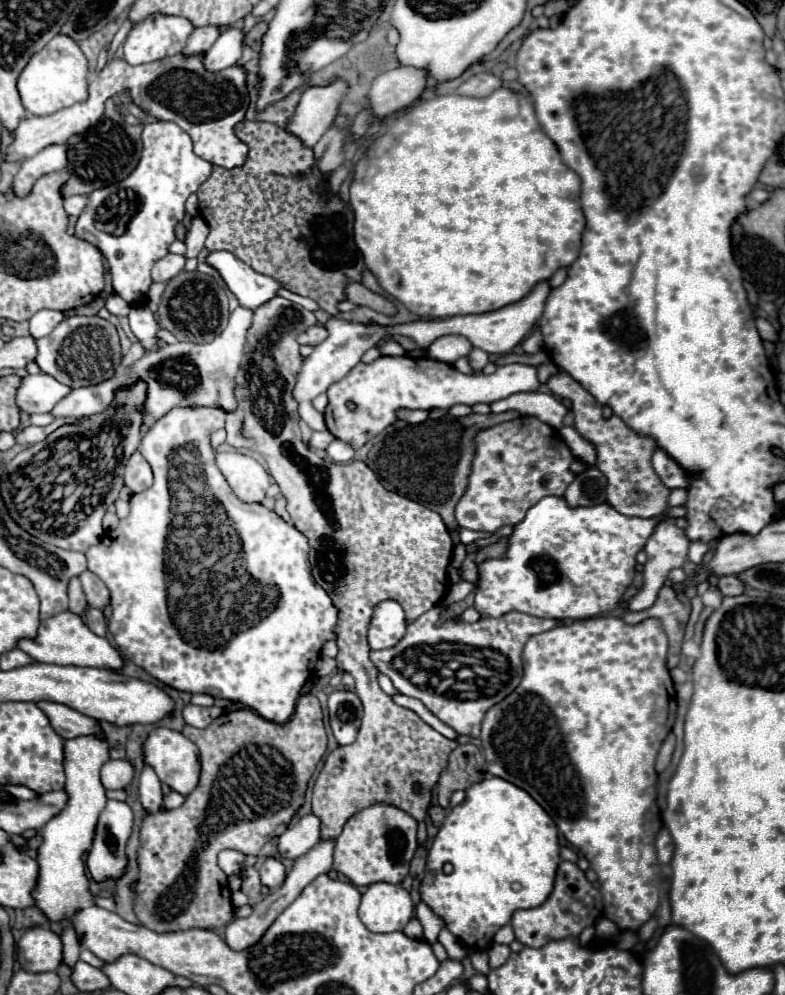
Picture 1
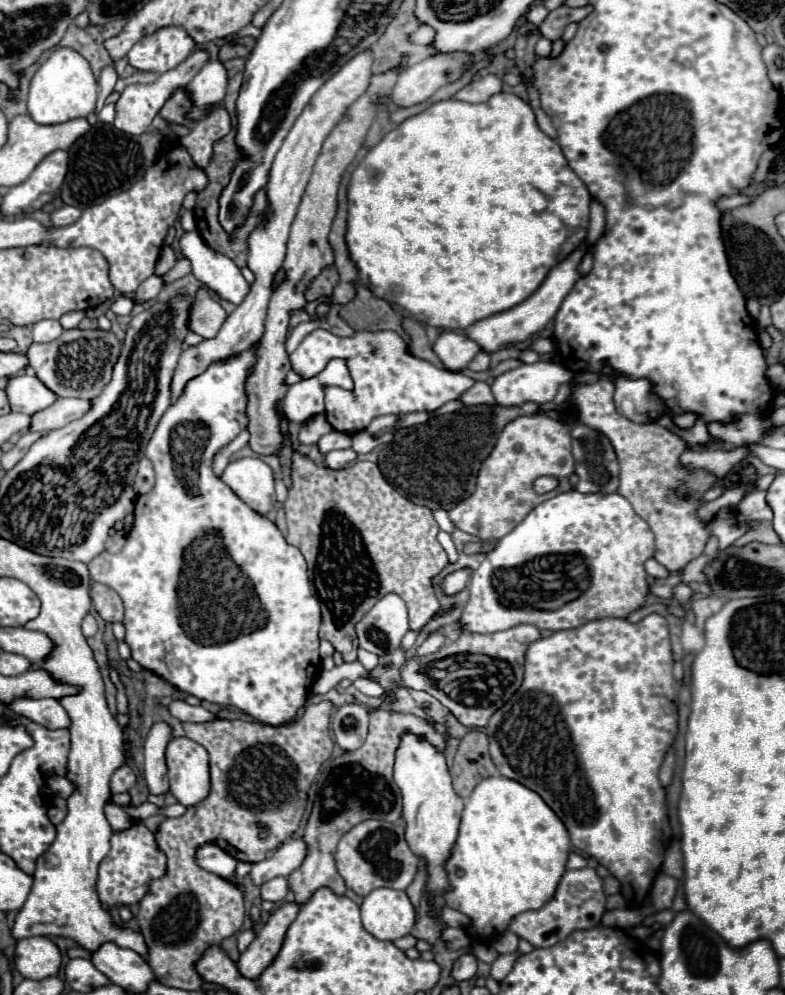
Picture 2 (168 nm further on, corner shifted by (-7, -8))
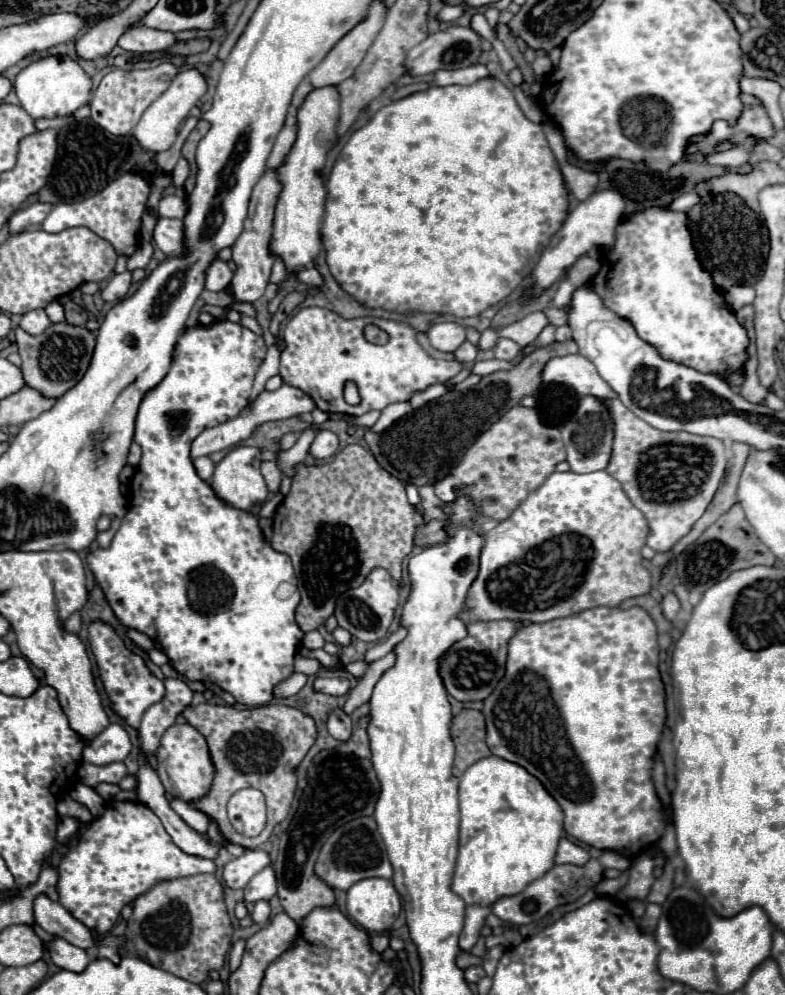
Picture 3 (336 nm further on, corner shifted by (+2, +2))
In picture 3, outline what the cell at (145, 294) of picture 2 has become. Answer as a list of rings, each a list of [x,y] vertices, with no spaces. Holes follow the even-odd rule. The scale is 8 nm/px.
[[[125,271],[125,273],[119,273],[119,275],[113,275],[109,279],[109,283],[105,285],[105,289],[101,291],[103,299],[109,301],[109,303],[119,303],[121,299],[125,299],[129,287],[131,287],[131,271]]]

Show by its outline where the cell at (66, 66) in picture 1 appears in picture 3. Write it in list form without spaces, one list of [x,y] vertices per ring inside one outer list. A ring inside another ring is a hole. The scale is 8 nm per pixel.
[[[51,55],[29,63],[13,81],[21,107],[33,117],[61,117],[77,111],[91,99],[91,77],[69,55]]]

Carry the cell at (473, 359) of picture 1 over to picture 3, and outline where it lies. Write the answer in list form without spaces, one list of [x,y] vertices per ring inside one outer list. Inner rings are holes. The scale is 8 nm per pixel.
[[[465,341],[457,351],[455,351],[455,357],[461,361],[461,363],[469,363],[469,361],[475,361],[475,357],[477,357],[477,347],[475,345],[471,345],[469,341]]]

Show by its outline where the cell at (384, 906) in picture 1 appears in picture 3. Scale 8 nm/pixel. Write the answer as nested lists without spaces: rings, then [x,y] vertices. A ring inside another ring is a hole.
[[[361,879],[347,891],[349,917],[369,933],[387,931],[399,911],[399,893],[389,879]]]

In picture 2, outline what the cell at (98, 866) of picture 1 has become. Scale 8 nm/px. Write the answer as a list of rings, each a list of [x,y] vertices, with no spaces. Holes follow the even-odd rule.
[[[106,803],[104,815],[106,815],[106,819],[108,819],[108,823],[110,823],[110,827],[112,827],[114,831],[128,829],[128,827],[132,825],[130,815],[128,815],[120,805],[116,805],[116,803]]]

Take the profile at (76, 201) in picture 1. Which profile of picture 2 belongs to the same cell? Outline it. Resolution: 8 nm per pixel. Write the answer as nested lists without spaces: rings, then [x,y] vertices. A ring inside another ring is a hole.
[[[64,205],[64,207],[56,209],[56,211],[50,215],[50,221],[52,221],[52,225],[62,227],[62,225],[70,225],[70,223],[74,223],[78,217],[80,217],[80,211],[78,211],[76,207],[68,207],[68,205]]]

